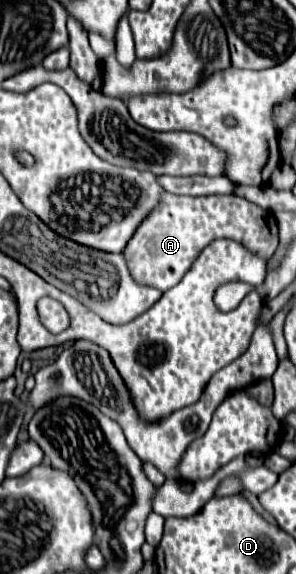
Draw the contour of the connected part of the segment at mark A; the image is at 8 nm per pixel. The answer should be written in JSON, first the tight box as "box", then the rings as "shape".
{"box":[124,193,278,291],"shape":[[[164,193],[162,205],[142,221],[142,225],[126,245],[124,255],[130,273],[138,283],[168,291],[170,287],[180,283],[184,273],[194,265],[200,249],[216,239],[234,239],[248,251],[268,261],[278,247],[278,225],[270,211],[236,195],[190,197]]]}

